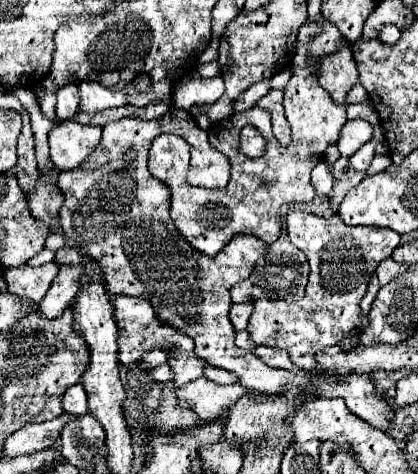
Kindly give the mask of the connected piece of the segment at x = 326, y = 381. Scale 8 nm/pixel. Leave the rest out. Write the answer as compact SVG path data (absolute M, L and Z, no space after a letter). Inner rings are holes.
M174 108L153 121L119 119L107 123L103 127L101 143L89 153L85 163L59 173L57 185L65 195L65 203L59 209L59 221L65 235L73 245L101 263L109 293L127 293L149 299L161 323L177 327L195 341L197 357L213 367L237 373L243 387L269 395L297 387L309 397L341 397L353 415L371 423L375 429L385 431L385 427L389 427L389 411L393 409L377 395L367 375L351 373L345 381L331 373L271 369L261 357L243 353L243 349L235 345L235 331L229 321L229 289L251 275L257 259L263 257L269 247L253 235L237 235L225 251L213 259L205 259L205 255L197 255L173 227L169 217L169 187L159 183L147 169L147 151L157 135L179 133L189 141L187 176L194 186L221 189L229 183L229 159L209 145L207 133L197 127L194 117L187 114L190 113ZM129 149L135 151L135 161L125 159Z

